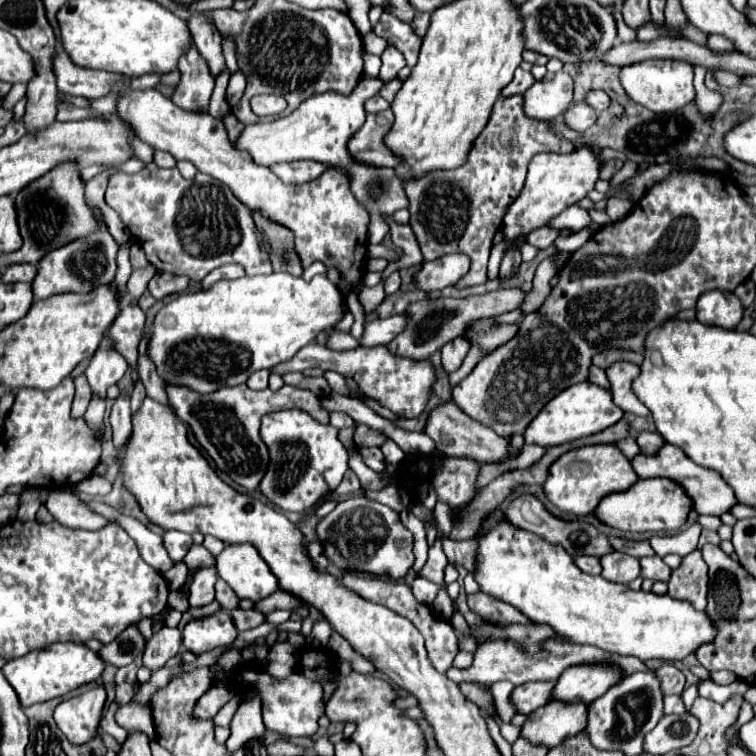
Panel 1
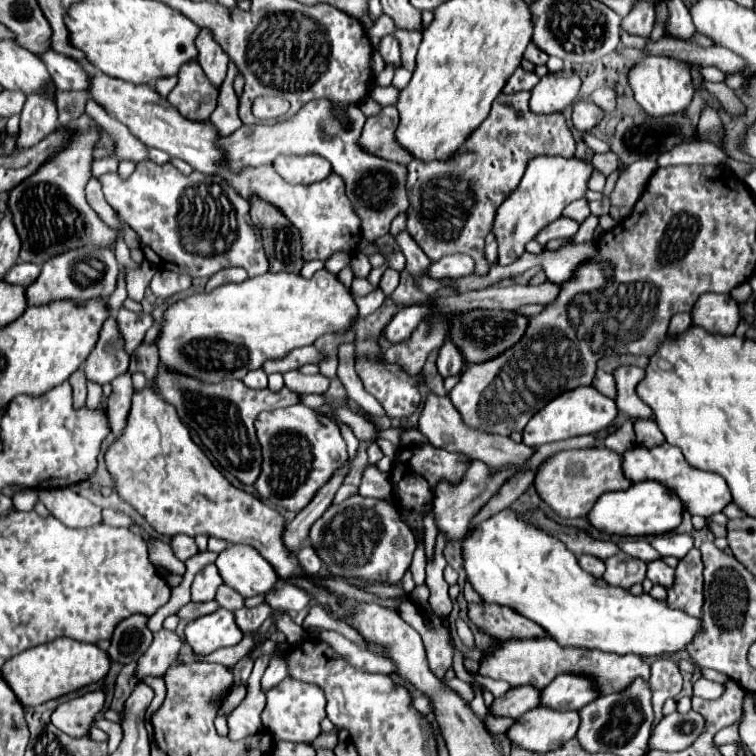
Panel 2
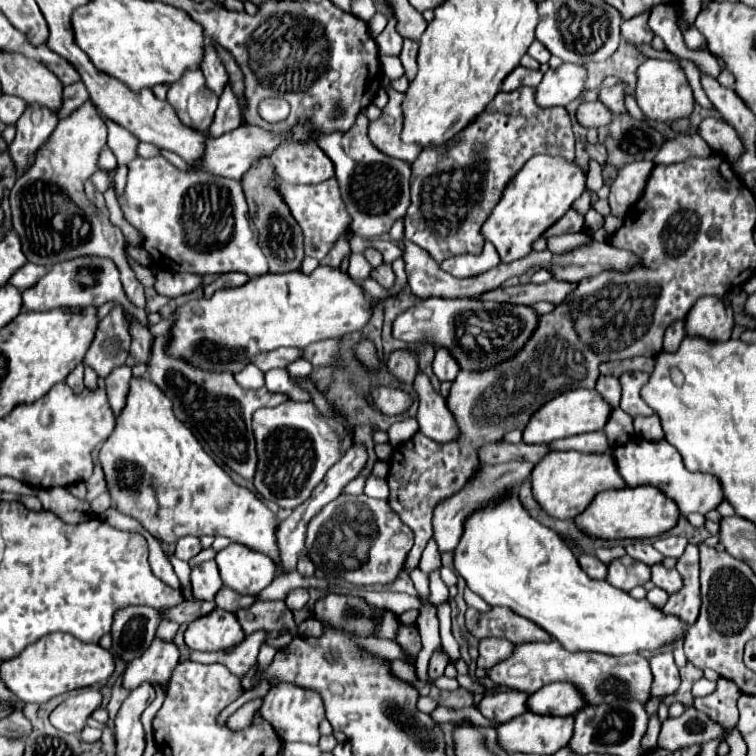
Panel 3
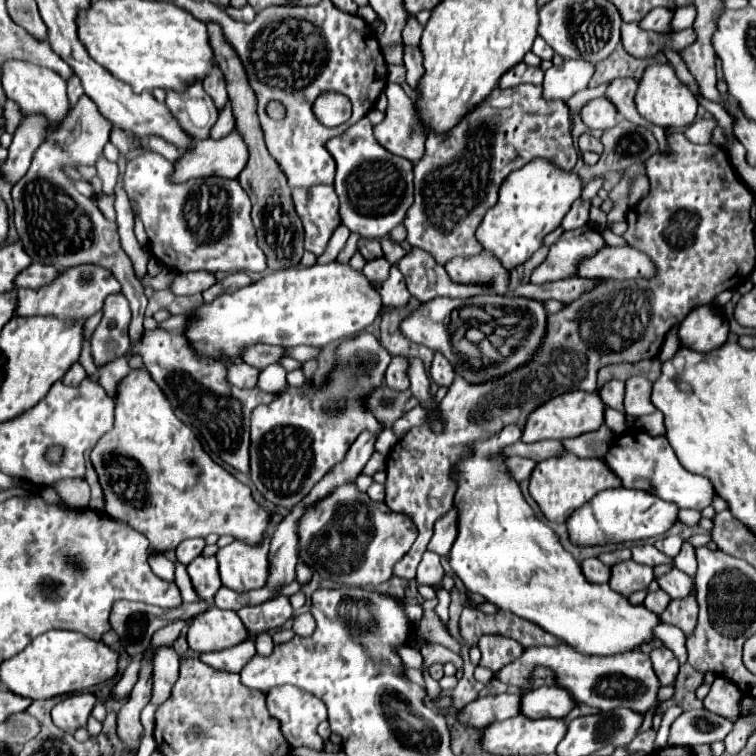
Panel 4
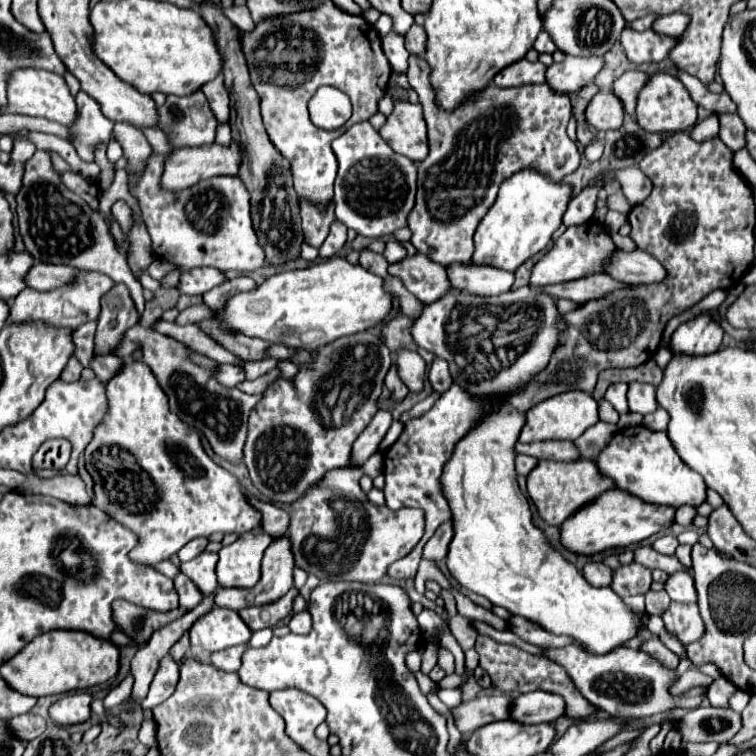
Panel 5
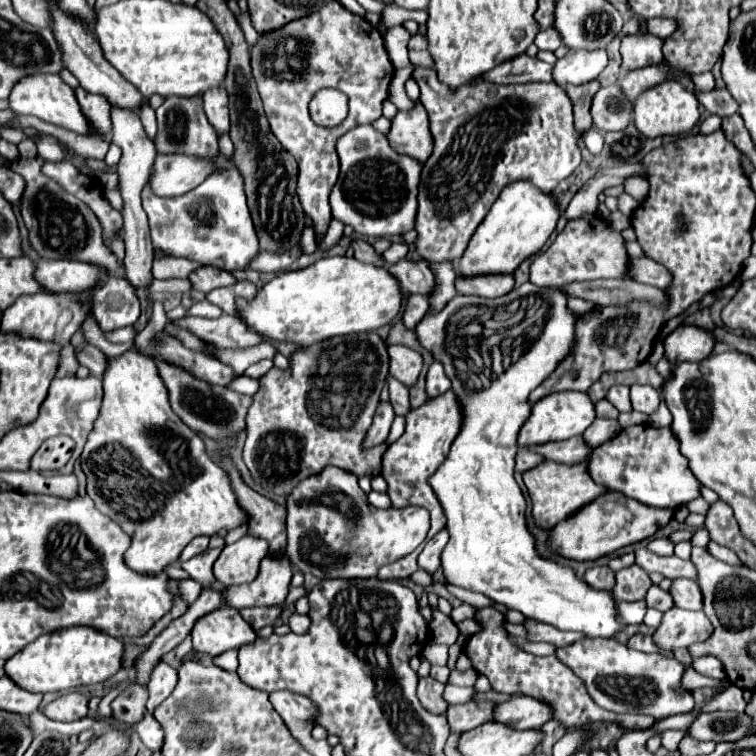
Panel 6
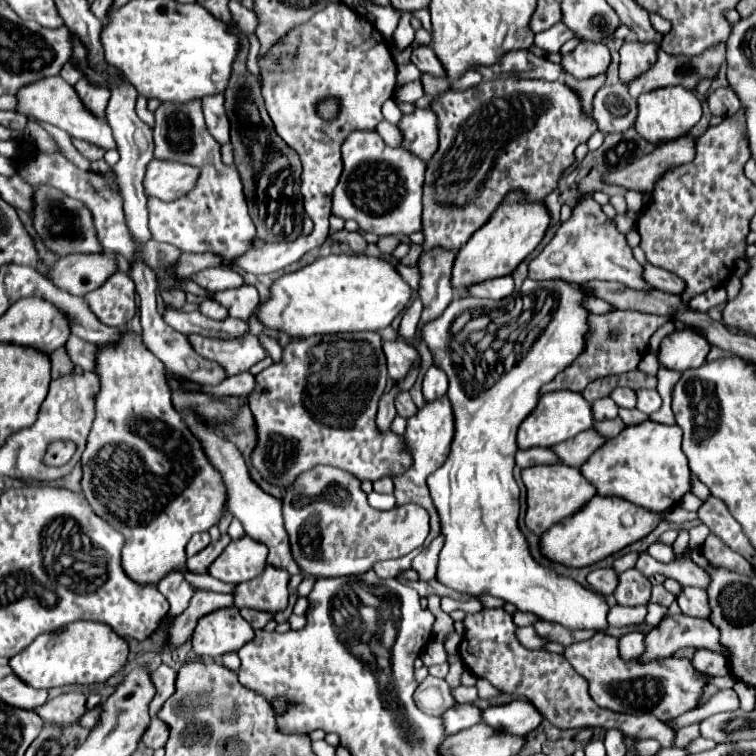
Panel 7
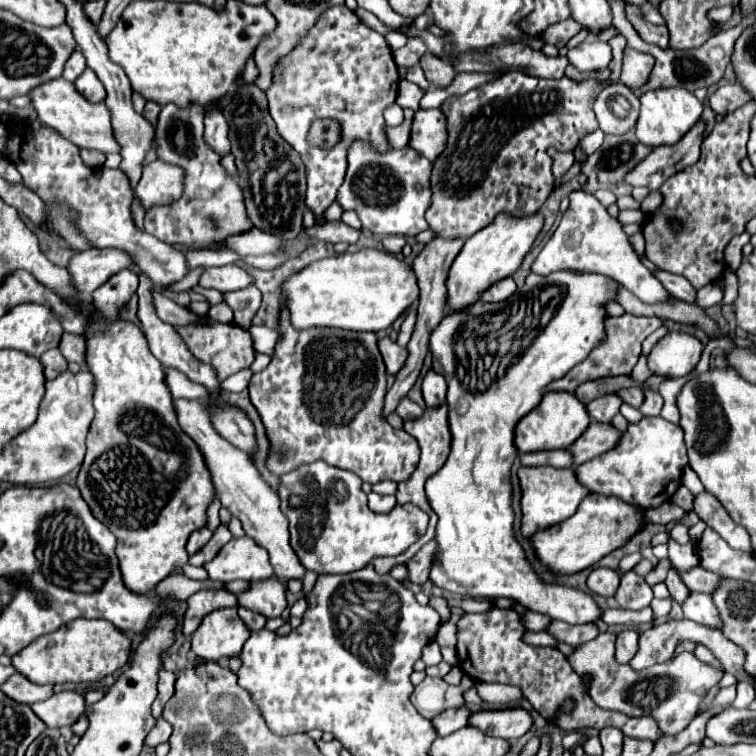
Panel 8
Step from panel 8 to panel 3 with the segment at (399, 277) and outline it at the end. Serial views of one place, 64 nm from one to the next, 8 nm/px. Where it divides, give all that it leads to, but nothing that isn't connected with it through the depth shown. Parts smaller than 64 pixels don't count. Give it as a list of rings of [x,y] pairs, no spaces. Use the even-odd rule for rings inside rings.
[[[318,266],[312,274],[304,274],[302,270],[284,272],[284,274],[262,274],[250,278],[240,288],[226,288],[218,290],[210,300],[190,300],[178,308],[174,326],[172,326],[172,340],[170,340],[170,354],[184,356],[190,364],[202,366],[206,370],[226,370],[234,374],[234,370],[242,370],[250,362],[250,356],[262,350],[274,350],[280,346],[308,346],[312,342],[328,340],[328,338],[342,338],[352,332],[362,330],[374,312],[374,300],[364,294],[362,286],[352,280],[348,272],[332,266]]]

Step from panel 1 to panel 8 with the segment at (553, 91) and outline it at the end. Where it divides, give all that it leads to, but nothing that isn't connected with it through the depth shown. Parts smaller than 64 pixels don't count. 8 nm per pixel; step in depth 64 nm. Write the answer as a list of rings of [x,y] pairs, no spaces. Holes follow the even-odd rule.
[[[584,40],[576,48],[568,50],[568,60],[580,72],[600,70],[600,68],[606,68],[608,62],[612,60],[612,48],[610,48],[608,42],[600,42],[600,40],[588,42],[588,40]]]

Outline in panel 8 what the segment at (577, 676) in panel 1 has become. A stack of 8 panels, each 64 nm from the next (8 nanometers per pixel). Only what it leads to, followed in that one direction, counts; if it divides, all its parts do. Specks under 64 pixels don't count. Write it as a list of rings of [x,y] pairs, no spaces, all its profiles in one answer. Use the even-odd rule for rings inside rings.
[[[524,708],[482,710],[468,718],[468,726],[478,728],[482,734],[488,734],[492,738],[504,738],[510,742],[528,732],[532,718]]]

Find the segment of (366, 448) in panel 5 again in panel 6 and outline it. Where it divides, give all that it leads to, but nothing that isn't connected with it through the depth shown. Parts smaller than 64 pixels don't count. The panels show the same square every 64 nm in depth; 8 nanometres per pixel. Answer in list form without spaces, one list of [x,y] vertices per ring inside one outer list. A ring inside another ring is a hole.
[[[390,400],[378,404],[378,410],[374,414],[374,424],[370,426],[370,434],[366,436],[366,446],[376,446],[378,442],[384,442],[388,438],[388,432],[390,432],[394,416],[396,414],[392,410]]]

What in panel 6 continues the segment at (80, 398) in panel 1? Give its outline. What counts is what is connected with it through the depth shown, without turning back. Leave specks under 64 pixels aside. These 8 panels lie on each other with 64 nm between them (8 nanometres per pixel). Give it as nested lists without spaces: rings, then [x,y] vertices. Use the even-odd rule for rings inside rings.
[[[62,346],[60,350],[60,362],[58,362],[58,372],[56,376],[74,376],[78,370],[78,362],[74,358],[74,348],[72,346]]]

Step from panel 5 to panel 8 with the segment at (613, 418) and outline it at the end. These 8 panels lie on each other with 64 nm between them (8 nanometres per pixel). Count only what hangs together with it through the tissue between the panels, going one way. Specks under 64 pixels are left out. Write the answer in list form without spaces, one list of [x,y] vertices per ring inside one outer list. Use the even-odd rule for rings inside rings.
[[[608,394],[608,396],[592,400],[586,408],[588,408],[588,414],[592,420],[598,420],[598,422],[608,420],[610,422],[614,418],[614,414],[618,414],[620,404],[622,404],[622,398],[618,394]]]

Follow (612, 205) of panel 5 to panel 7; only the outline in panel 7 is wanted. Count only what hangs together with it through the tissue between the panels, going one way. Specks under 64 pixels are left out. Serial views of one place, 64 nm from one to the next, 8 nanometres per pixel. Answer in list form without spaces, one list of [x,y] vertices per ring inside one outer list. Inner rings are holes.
[[[628,190],[626,192],[626,202],[628,202],[628,208],[630,210],[642,210],[642,192],[640,190]]]

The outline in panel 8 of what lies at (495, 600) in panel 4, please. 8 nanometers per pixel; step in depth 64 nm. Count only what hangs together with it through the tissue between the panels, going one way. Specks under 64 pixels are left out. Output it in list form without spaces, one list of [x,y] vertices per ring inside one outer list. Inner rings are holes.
[[[558,270],[548,276],[530,274],[522,290],[512,294],[506,302],[486,304],[476,302],[462,314],[448,314],[430,336],[430,352],[434,356],[432,370],[442,374],[448,384],[448,424],[452,434],[452,452],[446,464],[428,478],[426,498],[432,510],[438,514],[436,524],[436,554],[430,568],[430,580],[448,592],[472,596],[472,598],[514,598],[528,610],[542,612],[552,620],[568,624],[586,624],[600,618],[600,608],[592,596],[566,586],[544,584],[524,558],[522,546],[514,540],[510,506],[510,466],[516,458],[514,426],[516,422],[534,410],[544,394],[544,388],[568,374],[578,362],[600,346],[606,338],[608,302],[614,302],[618,294],[618,282],[602,274],[580,274],[576,270]]]

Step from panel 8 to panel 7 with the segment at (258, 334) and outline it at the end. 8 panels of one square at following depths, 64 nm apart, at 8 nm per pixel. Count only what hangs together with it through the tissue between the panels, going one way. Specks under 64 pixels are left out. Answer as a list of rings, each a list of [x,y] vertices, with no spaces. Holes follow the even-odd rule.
[[[262,334],[258,340],[260,340],[260,344],[266,348],[268,356],[270,356],[274,362],[278,362],[278,360],[280,360],[280,354],[282,354],[282,348],[280,348],[280,344],[278,344],[274,338],[266,336],[266,334]]]

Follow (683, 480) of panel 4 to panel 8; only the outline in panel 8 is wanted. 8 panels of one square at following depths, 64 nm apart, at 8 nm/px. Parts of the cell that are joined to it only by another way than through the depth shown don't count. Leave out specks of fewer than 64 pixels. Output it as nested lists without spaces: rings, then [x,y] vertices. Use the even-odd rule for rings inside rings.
[[[642,418],[640,422],[628,426],[622,434],[622,442],[614,450],[580,464],[574,472],[578,482],[590,492],[616,496],[632,506],[654,508],[676,492],[686,464],[688,456],[682,428],[666,422],[664,418]]]

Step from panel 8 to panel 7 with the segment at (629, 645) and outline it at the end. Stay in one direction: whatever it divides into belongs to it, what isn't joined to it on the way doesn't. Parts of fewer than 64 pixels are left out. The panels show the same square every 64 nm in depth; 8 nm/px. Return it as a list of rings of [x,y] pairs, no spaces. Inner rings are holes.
[[[628,632],[620,638],[620,654],[626,660],[634,660],[644,652],[644,634],[642,632]]]

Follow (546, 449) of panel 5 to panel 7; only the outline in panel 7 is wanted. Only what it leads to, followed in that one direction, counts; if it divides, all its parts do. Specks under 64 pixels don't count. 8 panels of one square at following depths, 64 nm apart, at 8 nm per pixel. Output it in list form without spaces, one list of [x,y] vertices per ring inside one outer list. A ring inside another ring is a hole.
[[[588,428],[582,434],[570,438],[570,442],[562,442],[552,450],[562,458],[566,466],[580,468],[600,446],[606,444],[606,440],[608,438],[604,438],[596,428]]]

